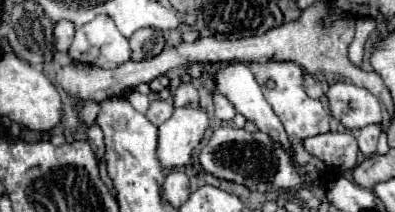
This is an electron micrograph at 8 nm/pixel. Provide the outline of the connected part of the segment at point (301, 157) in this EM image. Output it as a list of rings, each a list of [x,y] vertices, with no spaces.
[[[251,62],[249,68],[255,74],[261,88],[265,88],[267,80],[275,82],[275,88],[273,90],[269,90],[269,88],[263,90],[263,96],[271,104],[271,108],[275,110],[279,120],[283,122],[283,126],[285,126],[285,130],[289,134],[289,140],[293,144],[293,150],[295,150],[296,162],[299,165],[306,165],[312,159],[312,156],[309,152],[305,152],[305,148],[301,146],[301,140],[305,136],[317,136],[317,134],[329,132],[329,114],[325,112],[325,108],[321,106],[319,100],[313,100],[313,98],[309,98],[305,94],[301,66],[297,66],[293,62],[267,62],[267,64]]]

